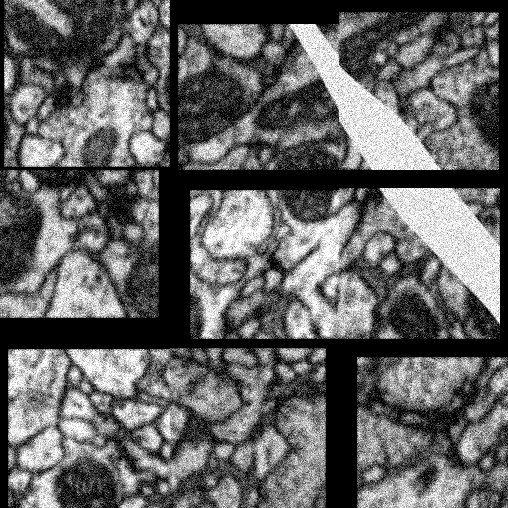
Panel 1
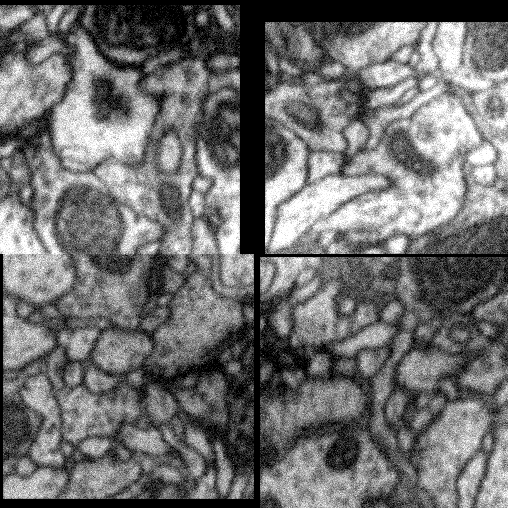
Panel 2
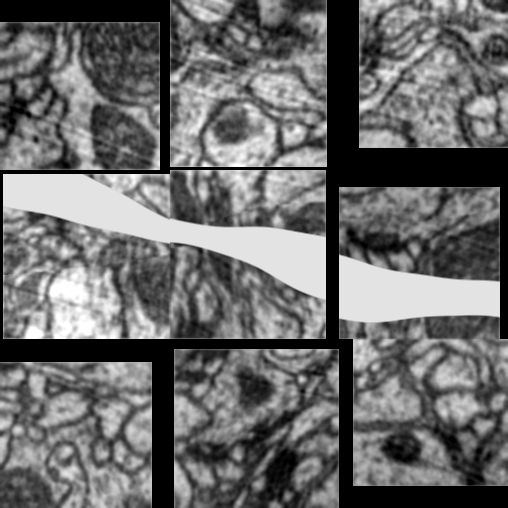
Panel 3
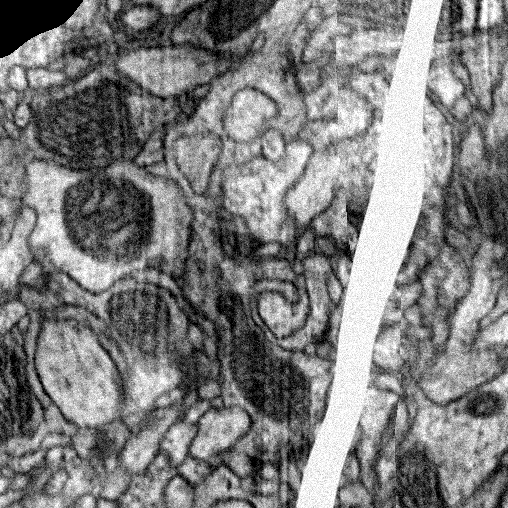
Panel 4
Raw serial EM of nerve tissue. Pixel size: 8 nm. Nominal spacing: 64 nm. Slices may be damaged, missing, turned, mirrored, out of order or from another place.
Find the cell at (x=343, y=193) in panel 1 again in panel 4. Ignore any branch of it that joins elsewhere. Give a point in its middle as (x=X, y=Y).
(x=273, y=146)

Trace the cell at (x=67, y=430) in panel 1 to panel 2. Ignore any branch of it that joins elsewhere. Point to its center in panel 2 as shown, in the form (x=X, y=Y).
(x=22, y=342)

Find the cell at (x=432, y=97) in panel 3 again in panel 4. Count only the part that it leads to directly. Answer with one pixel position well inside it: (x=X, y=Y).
(x=358, y=177)

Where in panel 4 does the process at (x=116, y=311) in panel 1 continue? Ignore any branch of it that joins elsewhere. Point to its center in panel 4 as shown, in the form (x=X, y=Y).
(x=77, y=372)

